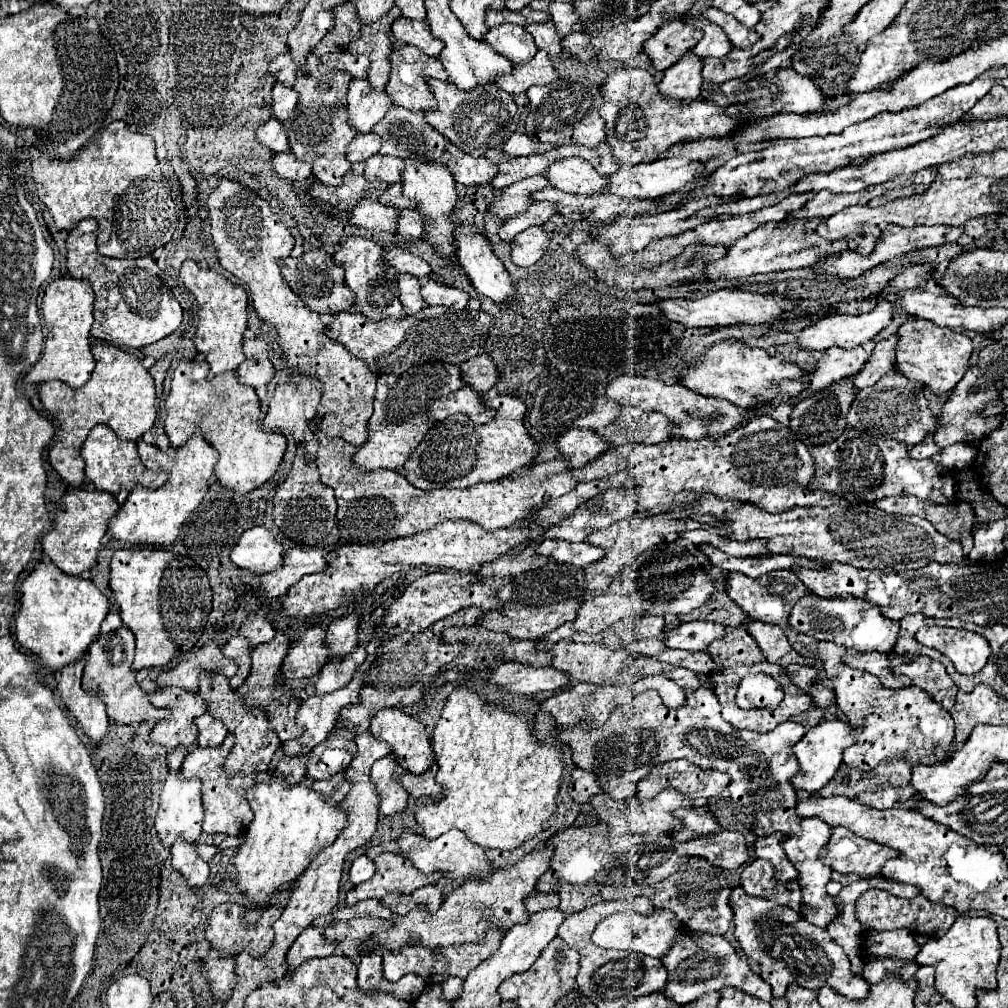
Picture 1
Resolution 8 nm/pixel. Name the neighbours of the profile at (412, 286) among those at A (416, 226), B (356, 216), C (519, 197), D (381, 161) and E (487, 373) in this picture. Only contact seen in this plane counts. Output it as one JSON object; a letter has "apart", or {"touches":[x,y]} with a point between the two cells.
{"A":"apart","B":"apart","C":"apart","D":"apart","E":"apart"}

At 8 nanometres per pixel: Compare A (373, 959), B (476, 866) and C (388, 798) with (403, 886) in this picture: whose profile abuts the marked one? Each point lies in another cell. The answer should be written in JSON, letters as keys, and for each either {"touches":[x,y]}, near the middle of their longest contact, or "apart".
{"A":"apart","B":{"touches":[418,868]},"C":"apart"}

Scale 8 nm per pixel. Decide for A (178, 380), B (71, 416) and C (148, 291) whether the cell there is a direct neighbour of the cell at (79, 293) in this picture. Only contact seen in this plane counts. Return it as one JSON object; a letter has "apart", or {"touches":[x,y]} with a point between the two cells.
{"A":"apart","B":{"touches":[69,384]},"C":{"touches":[93,301]}}

